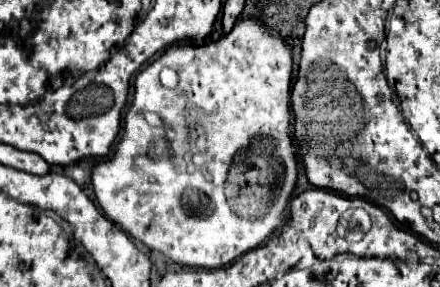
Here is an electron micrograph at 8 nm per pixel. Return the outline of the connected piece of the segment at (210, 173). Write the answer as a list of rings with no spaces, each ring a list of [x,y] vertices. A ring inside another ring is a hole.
[[[237,21],[237,25],[229,35],[223,35],[219,41],[201,47],[177,45],[165,51],[157,61],[145,67],[135,79],[133,103],[129,107],[129,113],[125,115],[123,139],[117,147],[117,153],[113,155],[113,159],[109,161],[105,159],[93,169],[91,177],[93,177],[95,195],[105,215],[111,221],[115,221],[129,236],[143,241],[147,247],[155,251],[165,253],[173,261],[189,267],[201,267],[201,269],[225,267],[227,263],[235,261],[239,255],[261,245],[267,237],[271,237],[275,231],[283,227],[285,223],[283,211],[297,181],[297,155],[293,141],[289,139],[291,71],[293,71],[291,53],[281,41],[281,37],[269,33],[269,29],[265,29],[257,21]],[[163,67],[177,71],[179,83],[175,89],[167,89],[161,85],[159,71]],[[253,139],[275,141],[275,145],[271,145],[271,153],[275,153],[275,157],[283,161],[283,189],[275,189],[269,177],[269,165],[275,169],[277,161],[271,161],[269,155],[257,151],[255,145],[251,145]],[[249,145],[251,145],[249,153],[243,151],[243,147]],[[233,169],[239,169],[239,173],[233,175],[231,187],[227,187],[229,185],[227,173],[233,173]],[[187,189],[199,193],[191,195],[187,193]],[[249,189],[255,193],[255,197],[235,199],[237,193],[245,193]]]

